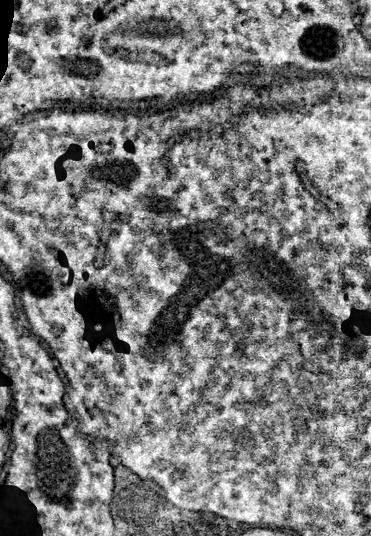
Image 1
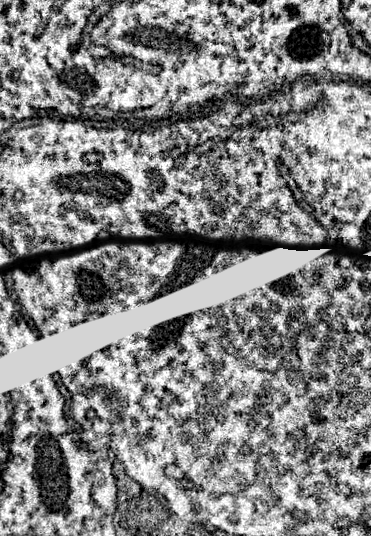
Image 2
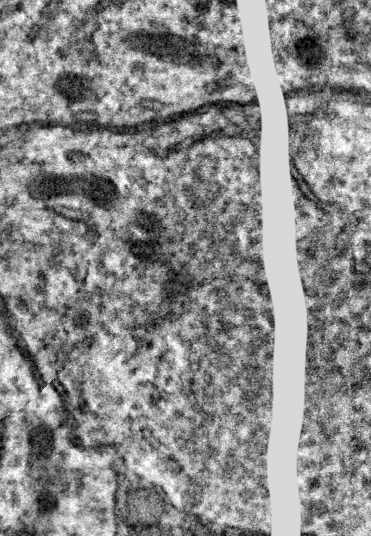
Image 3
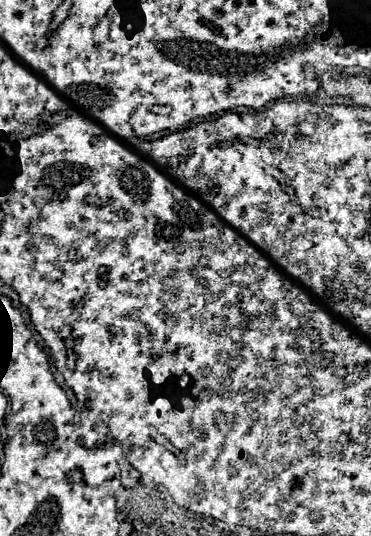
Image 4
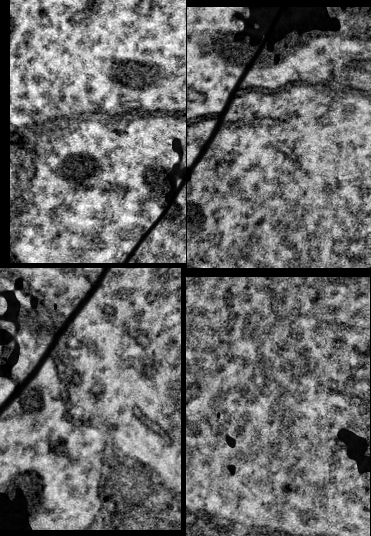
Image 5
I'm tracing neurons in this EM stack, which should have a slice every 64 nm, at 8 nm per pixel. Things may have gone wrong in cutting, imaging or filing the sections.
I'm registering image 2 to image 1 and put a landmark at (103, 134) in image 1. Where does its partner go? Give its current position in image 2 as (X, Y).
(92, 145)

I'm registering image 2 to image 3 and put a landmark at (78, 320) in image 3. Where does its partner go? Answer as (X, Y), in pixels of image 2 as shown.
(88, 290)

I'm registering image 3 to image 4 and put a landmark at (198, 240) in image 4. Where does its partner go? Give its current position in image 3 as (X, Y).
(166, 254)

